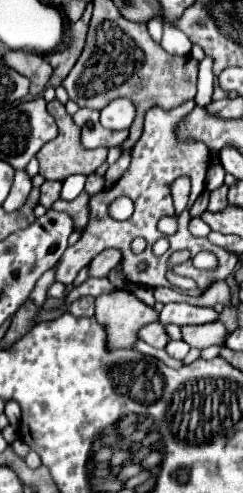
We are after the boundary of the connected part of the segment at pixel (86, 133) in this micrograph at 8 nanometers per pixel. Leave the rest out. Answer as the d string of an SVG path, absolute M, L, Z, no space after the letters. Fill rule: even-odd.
M98 122L90 128L82 128L82 148L98 148L98 146L116 146L122 144L128 138L128 130L122 132L114 132L114 130L106 130L102 128Z

